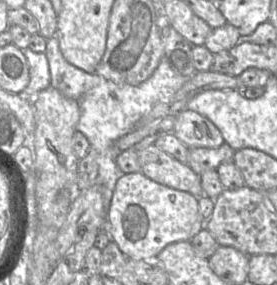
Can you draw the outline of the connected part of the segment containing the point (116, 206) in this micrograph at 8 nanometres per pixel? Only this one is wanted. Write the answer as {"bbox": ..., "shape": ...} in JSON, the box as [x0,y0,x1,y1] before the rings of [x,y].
{"bbox":[108,172,205,260],"shape":[[[141,172],[121,174],[108,206],[110,239],[133,260],[154,260],[169,244],[190,241],[205,226],[198,198],[188,192],[159,184]]]}

